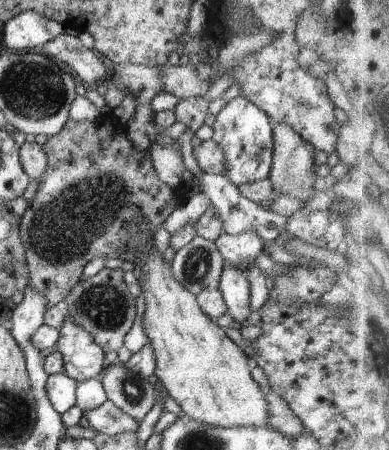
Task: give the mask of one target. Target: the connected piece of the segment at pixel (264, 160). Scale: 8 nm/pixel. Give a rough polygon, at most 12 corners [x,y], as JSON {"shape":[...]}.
{"shape":[[241,95],[215,116],[221,174],[236,187],[268,178],[274,122]]}

